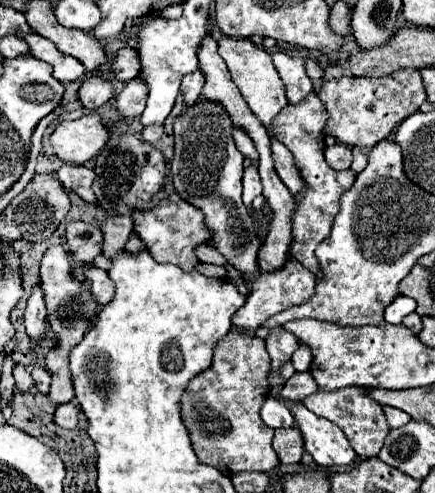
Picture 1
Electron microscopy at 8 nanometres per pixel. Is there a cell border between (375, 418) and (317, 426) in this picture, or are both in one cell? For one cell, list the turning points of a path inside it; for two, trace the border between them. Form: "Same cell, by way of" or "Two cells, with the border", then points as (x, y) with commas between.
Two cells, with the border (302, 403), (315, 415), (324, 417), (338, 425), (347, 436), (351, 447), (357, 452), (358, 456)

